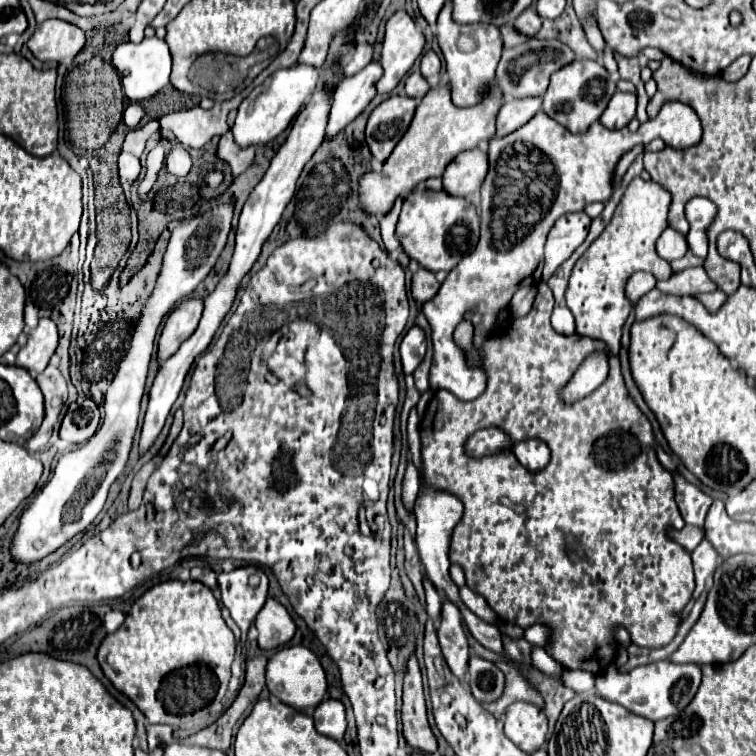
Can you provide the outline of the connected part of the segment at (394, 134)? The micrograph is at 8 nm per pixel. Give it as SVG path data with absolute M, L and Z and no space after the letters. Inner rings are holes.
M392 95L372 111L366 125L366 143L372 151L372 157L378 161L388 159L396 143L408 131L416 105L418 103L412 97Z

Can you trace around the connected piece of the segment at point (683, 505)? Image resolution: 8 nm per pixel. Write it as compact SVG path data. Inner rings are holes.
M674 473L674 487L676 487L676 503L684 521L688 525L702 527L712 499L704 495L698 487L688 483L680 473Z

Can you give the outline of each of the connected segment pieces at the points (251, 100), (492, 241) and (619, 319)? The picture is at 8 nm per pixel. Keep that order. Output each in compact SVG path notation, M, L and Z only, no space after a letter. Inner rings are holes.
M294 65L290 69L276 71L274 75L270 75L262 83L262 87L256 87L238 107L238 117L232 127L234 141L240 147L248 145L258 147L274 141L282 131L286 131L292 119L300 113L300 109L306 105L312 91L316 89L316 85L318 85L318 71L308 65Z
M664 103L656 117L642 123L636 132L631 133L628 127L610 131L600 123L592 123L584 135L570 133L558 121L552 121L552 117L540 111L524 127L492 141L488 151L490 167L480 197L480 241L476 249L448 273L436 297L422 305L422 311L426 309L434 345L430 369L432 391L446 389L462 401L480 396L486 389L486 375L466 363L464 351L456 347L452 339L462 315L472 309L480 313L480 321L474 329L474 345L480 347L488 337L498 311L510 303L522 281L530 277L532 283L540 281L546 235L556 219L566 213L582 211L588 203L608 201L614 191L612 175L620 157L634 145L656 137L662 137L664 143L674 149L686 149L698 143L702 126L696 111L682 103ZM502 225L506 229L506 241L496 241L496 233Z
M634 177L618 203L612 221L602 231L602 235L588 247L588 251L578 259L568 289L566 305L576 319L576 333L604 341L608 351L618 355L622 327L632 311L632 301L626 297L626 283L632 273L648 271L656 279L668 279L672 267L666 259L660 259L656 253L656 239L668 227L668 207L670 193L654 181L644 181Z

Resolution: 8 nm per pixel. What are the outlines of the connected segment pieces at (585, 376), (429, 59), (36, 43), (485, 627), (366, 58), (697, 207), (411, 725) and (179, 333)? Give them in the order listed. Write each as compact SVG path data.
M602 351L590 353L580 363L572 379L566 383L564 393L560 393L560 397L564 397L564 403L580 401L586 395L590 395L600 383L604 383L606 377L608 377L608 355Z
M430 49L426 51L426 55L422 57L422 75L428 79L428 83L434 87L438 85L438 73L440 73L440 59L438 55Z
M60 19L44 21L28 41L28 49L42 63L74 59L84 47L84 31Z
M466 607L462 609L462 615L464 615L464 621L466 621L466 627L470 629L470 633L474 635L474 639L484 645L486 649L494 651L494 653L500 653L504 655L504 647L502 647L502 637L500 637L500 629L496 625L490 625L482 619L478 619L474 613L470 613Z
M360 41L346 65L346 77L350 75L356 75L360 69L364 69L370 61L372 61L372 55L374 55L374 47L368 43L368 41Z
M694 197L686 205L686 219L690 223L690 239L704 239L704 233L708 231L708 225L712 225L716 217L716 205L708 199Z
M414 653L408 659L408 671L404 677L402 725L404 725L404 739L408 741L410 747L424 751L424 753L434 753L438 749L436 737L428 725L420 665L418 665L418 659Z
M202 297L184 299L182 303L176 305L176 309L172 309L162 329L162 337L158 345L160 361L166 361L170 355L174 355L176 349L196 331L198 321L202 317L202 309L204 309Z

